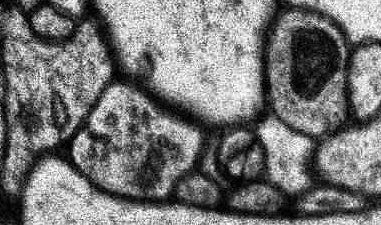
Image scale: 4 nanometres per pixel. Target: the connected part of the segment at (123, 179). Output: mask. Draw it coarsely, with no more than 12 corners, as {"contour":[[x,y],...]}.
{"contour":[[108,84],[67,159],[112,196],[168,201],[202,129]]}

